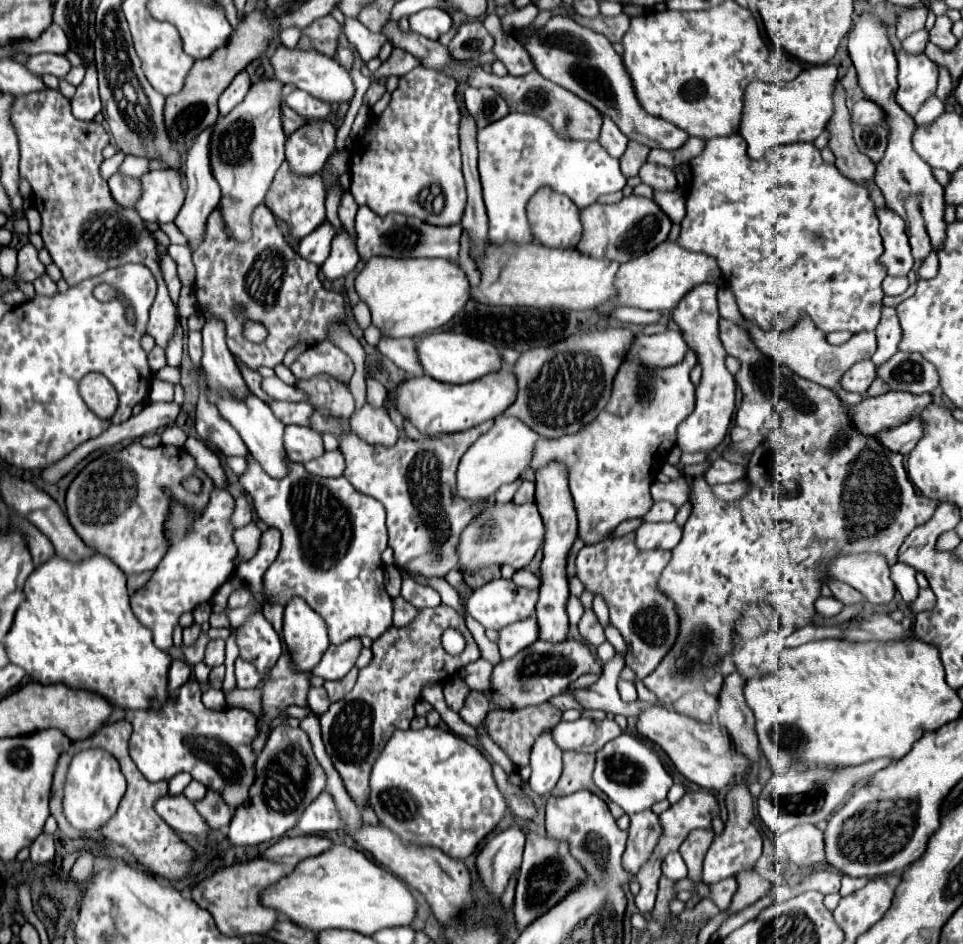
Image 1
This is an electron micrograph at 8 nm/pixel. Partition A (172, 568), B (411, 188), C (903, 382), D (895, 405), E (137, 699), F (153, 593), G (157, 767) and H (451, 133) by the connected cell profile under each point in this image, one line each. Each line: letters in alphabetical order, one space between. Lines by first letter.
A F
B H
C
D
E
G

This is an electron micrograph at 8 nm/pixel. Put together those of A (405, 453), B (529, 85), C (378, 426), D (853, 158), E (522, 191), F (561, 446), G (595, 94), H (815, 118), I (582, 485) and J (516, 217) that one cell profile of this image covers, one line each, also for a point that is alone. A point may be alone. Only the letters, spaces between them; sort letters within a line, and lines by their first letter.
A
B
C
D
E J
F I
G
H

